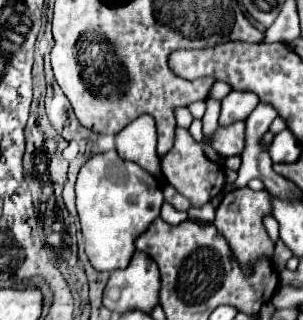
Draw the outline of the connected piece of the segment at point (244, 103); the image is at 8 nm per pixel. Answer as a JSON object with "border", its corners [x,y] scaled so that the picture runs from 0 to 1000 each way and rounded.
{"border":[[[756,288],[736,313],[729,313],[729,356],[723,356],[723,388],[729,394],[756,394],[769,381],[809,375],[842,331],[855,325],[855,306],[828,288]]]}

